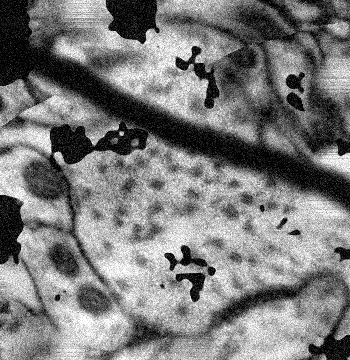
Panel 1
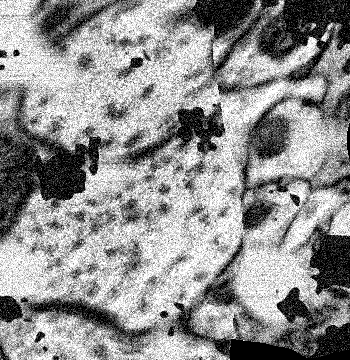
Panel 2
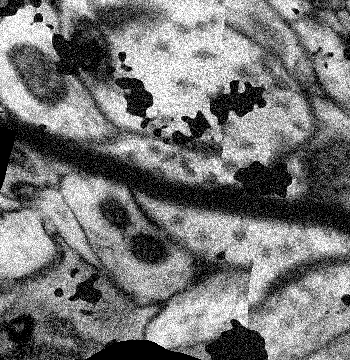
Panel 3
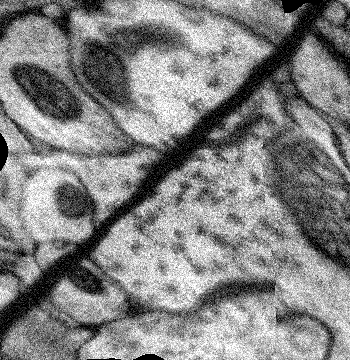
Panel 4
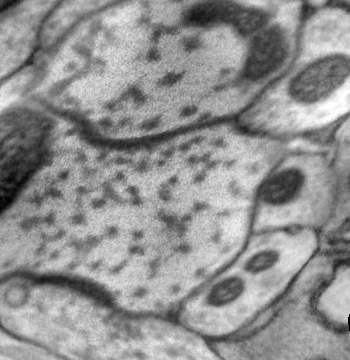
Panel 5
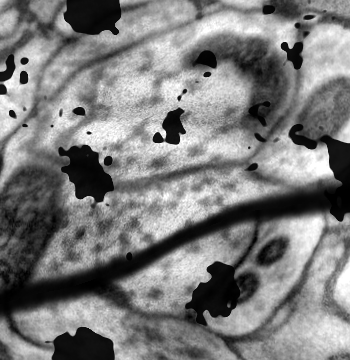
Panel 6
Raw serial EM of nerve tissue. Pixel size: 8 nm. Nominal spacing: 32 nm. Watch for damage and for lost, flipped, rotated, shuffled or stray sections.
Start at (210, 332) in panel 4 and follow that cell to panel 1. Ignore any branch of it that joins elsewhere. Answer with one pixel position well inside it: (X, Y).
(277, 331)

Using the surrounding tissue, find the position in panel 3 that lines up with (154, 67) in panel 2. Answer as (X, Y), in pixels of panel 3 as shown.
(170, 61)

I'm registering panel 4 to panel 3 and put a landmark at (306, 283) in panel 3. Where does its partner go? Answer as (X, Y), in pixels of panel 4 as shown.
(243, 303)

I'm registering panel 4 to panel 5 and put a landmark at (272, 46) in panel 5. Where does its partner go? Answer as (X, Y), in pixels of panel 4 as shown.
(100, 65)

